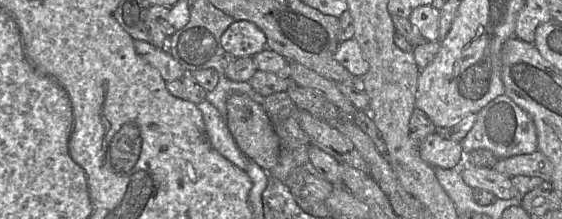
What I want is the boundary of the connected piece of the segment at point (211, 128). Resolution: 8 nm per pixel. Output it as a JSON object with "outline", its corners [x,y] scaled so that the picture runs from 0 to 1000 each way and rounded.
{"outline":[[[367,452],[351,489],[359,511],[377,667],[416,753],[438,781],[445,726],[429,694],[390,507]]]}

